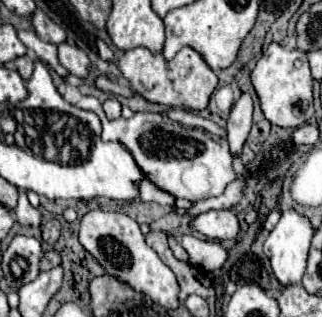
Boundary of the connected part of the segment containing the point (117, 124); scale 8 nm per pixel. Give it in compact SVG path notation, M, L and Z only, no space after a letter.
M93 95L81 97L77 107L93 111L103 123L101 139L119 141L121 145L125 145L127 151L133 155L135 163L139 165L139 169L143 171L143 175L159 189L171 193L173 197L189 201L215 197L221 195L225 187L237 177L231 167L229 143L225 139L207 133L205 129L193 129L173 121L167 123L167 117L159 113L135 113L131 119L119 117L115 121L109 121L103 113L101 101Z

